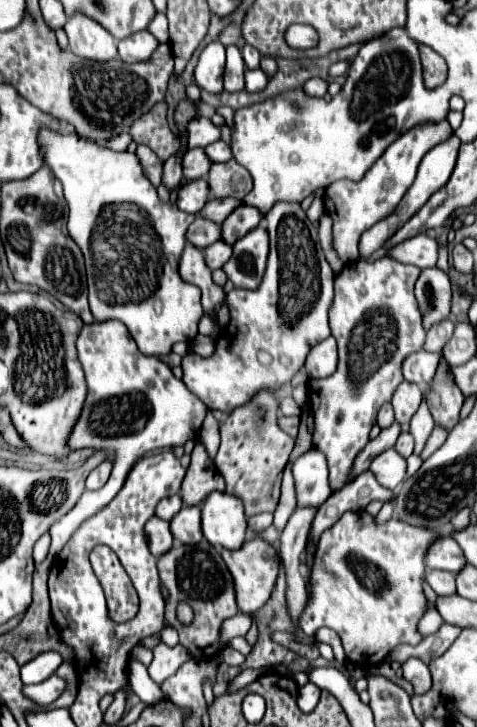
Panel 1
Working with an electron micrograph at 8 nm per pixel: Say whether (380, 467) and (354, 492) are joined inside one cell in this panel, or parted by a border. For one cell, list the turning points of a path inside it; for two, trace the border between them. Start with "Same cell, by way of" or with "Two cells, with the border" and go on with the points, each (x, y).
Two cells, with the border (369, 470), (370, 474), (373, 474), (375, 476), (375, 479), (383, 487), (386, 487), (388, 490), (396, 491)

